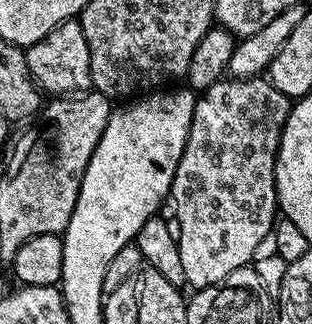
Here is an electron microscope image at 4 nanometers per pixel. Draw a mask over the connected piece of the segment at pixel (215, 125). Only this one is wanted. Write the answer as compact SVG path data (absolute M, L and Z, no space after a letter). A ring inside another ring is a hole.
M223 78L197 96L187 146L183 146L183 158L179 158L173 184L169 187L173 212L177 215L175 235L179 258L183 261L185 284L191 286L190 289L215 286L223 282L227 274L235 274L235 270L252 265L262 251L261 243L270 239L279 216L273 171L290 107L290 97L275 90L268 78Z

